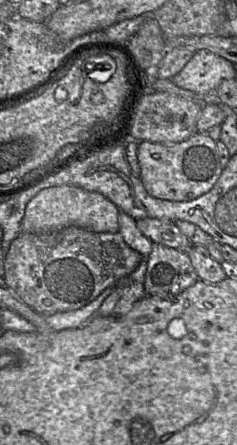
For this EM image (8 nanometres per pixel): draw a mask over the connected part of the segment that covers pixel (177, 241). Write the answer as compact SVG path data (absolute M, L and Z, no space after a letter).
M158 218L135 219L139 230L153 243L187 252L192 242L179 230L174 222Z

